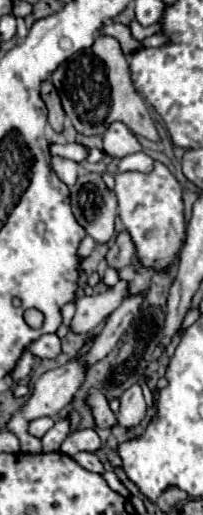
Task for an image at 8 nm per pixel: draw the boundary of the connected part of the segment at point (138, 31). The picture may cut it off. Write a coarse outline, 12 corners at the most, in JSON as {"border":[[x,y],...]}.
{"border":[[162,20],[143,27],[137,21],[131,23],[135,39],[145,39],[155,33],[163,33]]}

